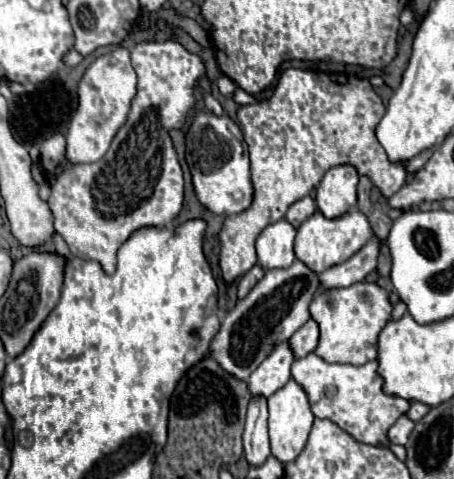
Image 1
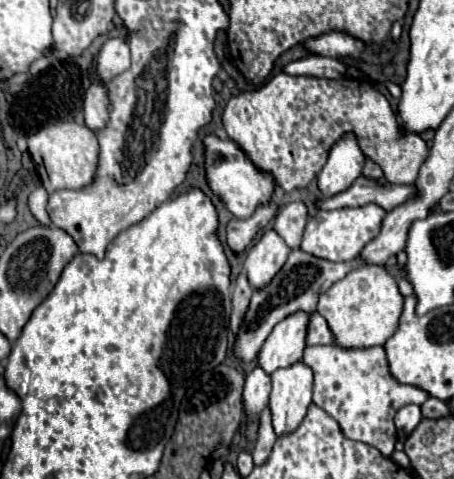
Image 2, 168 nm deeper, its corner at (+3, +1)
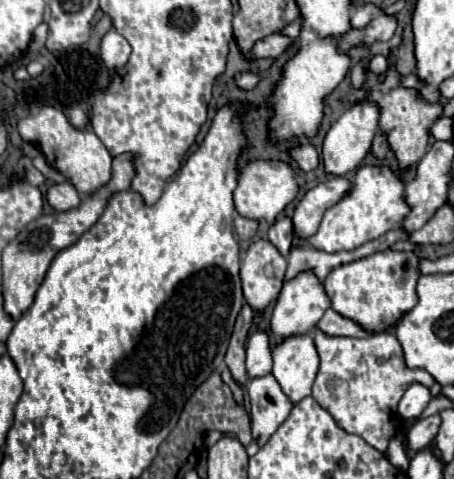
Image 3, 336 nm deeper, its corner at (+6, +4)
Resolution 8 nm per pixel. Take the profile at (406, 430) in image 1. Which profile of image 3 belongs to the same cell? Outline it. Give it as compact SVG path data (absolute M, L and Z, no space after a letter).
M413 383L409 385L409 389L399 401L399 415L405 421L415 421L423 413L423 409L429 405L429 401L431 401L431 391L421 383Z

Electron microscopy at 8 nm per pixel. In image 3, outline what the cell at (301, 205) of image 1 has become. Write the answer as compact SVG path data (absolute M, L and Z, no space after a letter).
M289 217L277 219L271 225L267 239L277 247L277 251L283 257L287 257L289 255L289 249L291 249L291 243L293 243L293 225L291 225L291 219Z

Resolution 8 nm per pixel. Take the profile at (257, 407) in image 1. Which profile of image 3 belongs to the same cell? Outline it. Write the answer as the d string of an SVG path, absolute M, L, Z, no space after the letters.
M253 331L247 339L247 373L249 377L263 377L271 373L271 345L267 331Z

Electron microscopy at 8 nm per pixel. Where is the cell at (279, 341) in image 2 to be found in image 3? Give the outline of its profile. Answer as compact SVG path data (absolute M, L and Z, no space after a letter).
M301 271L301 275L285 281L279 299L275 303L275 311L273 311L273 319L271 319L271 345L279 343L281 339L289 337L289 335L303 335L315 329L315 325L319 323L321 315L331 307L329 297L325 295L325 287L323 283L317 279L317 275L313 275L313 271Z

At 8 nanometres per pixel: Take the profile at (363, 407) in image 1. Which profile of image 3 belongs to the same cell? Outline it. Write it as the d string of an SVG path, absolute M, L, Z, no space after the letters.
M315 329L313 339L315 339L317 353L321 357L321 367L319 367L319 373L317 373L315 383L313 383L313 399L325 411L329 411L329 415L337 421L337 425L341 429L345 429L347 433L363 437L371 447L375 447L377 451L383 453L387 449L389 437L391 437L391 433L387 429L383 429L385 421L389 421L393 417L395 419L395 433L397 433L397 427L401 423L401 417L397 415L397 403L403 397L403 393L407 391L407 387L415 381L423 383L425 387L431 387L435 383L435 379L427 371L407 367L403 355L401 355L401 345L397 343L397 337L389 331L377 333L369 339L355 339L355 337L329 337L323 331Z

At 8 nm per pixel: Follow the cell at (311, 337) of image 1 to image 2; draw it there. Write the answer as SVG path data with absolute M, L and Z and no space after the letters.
M314 312L308 322L308 334L306 334L306 344L316 346L316 344L332 344L332 334L326 324L326 320Z

